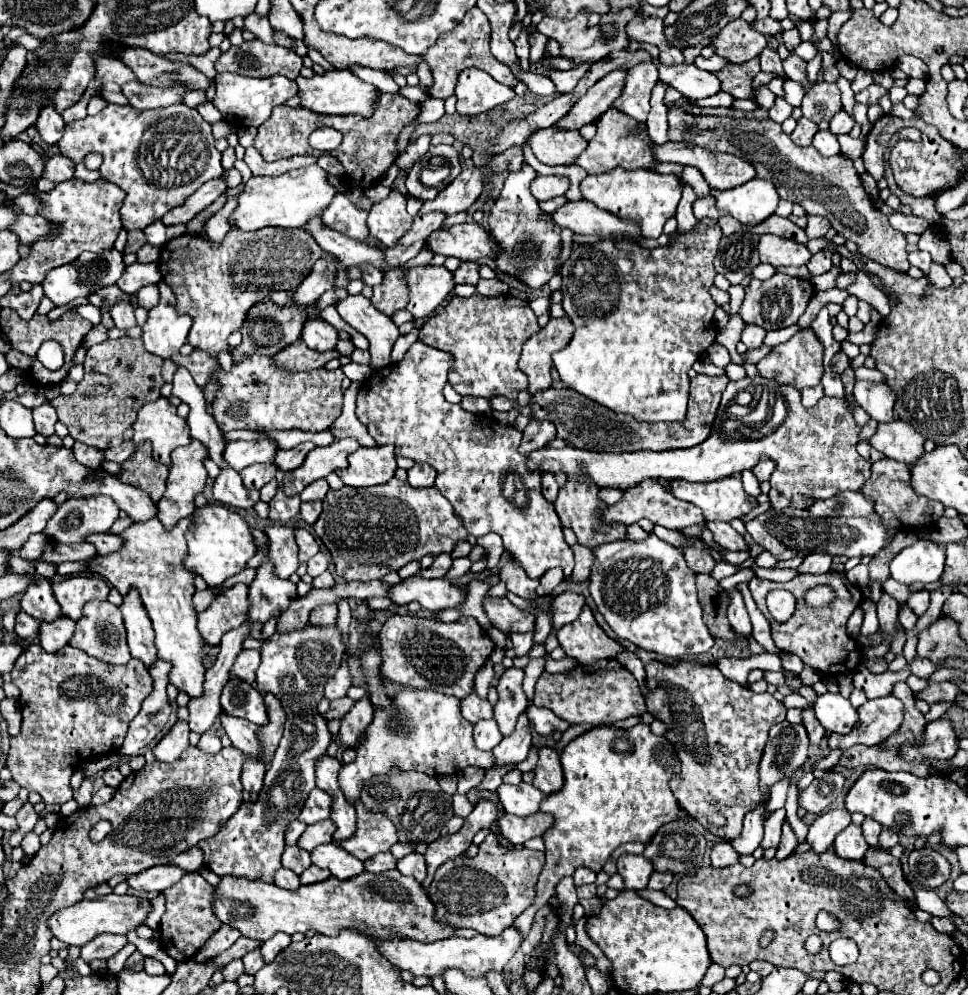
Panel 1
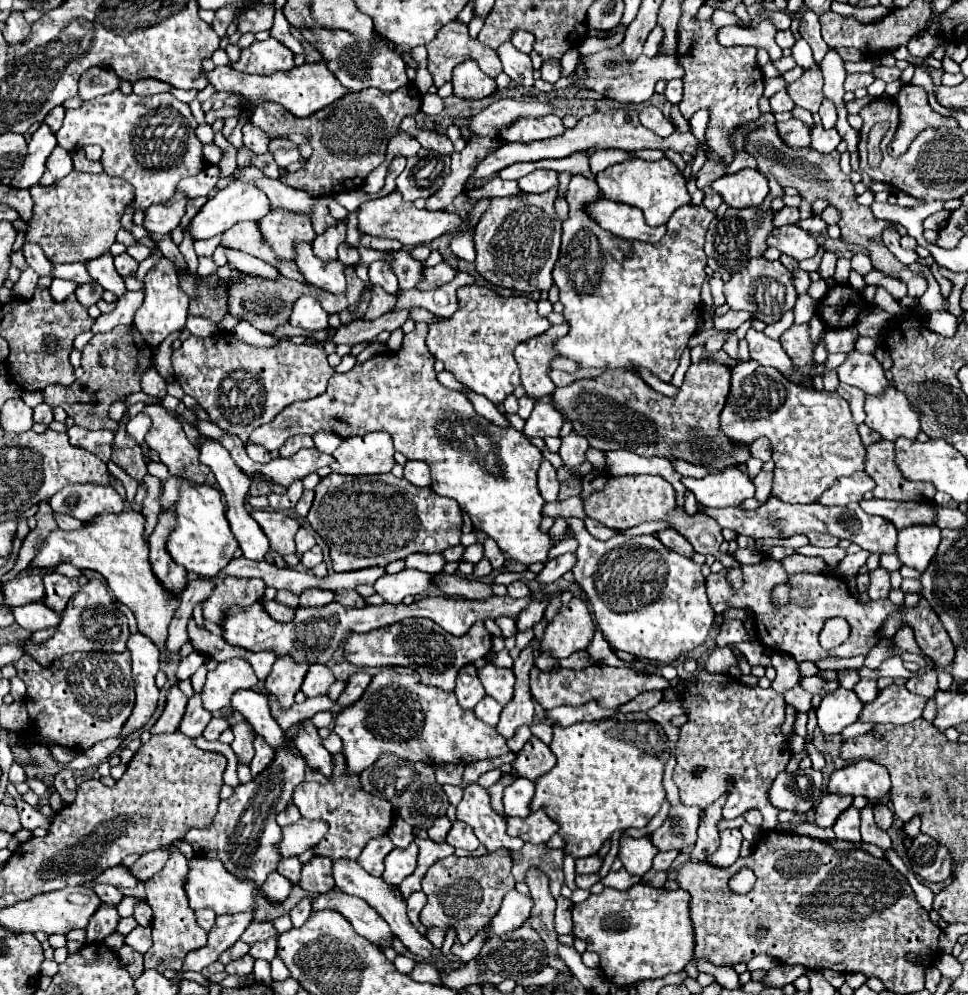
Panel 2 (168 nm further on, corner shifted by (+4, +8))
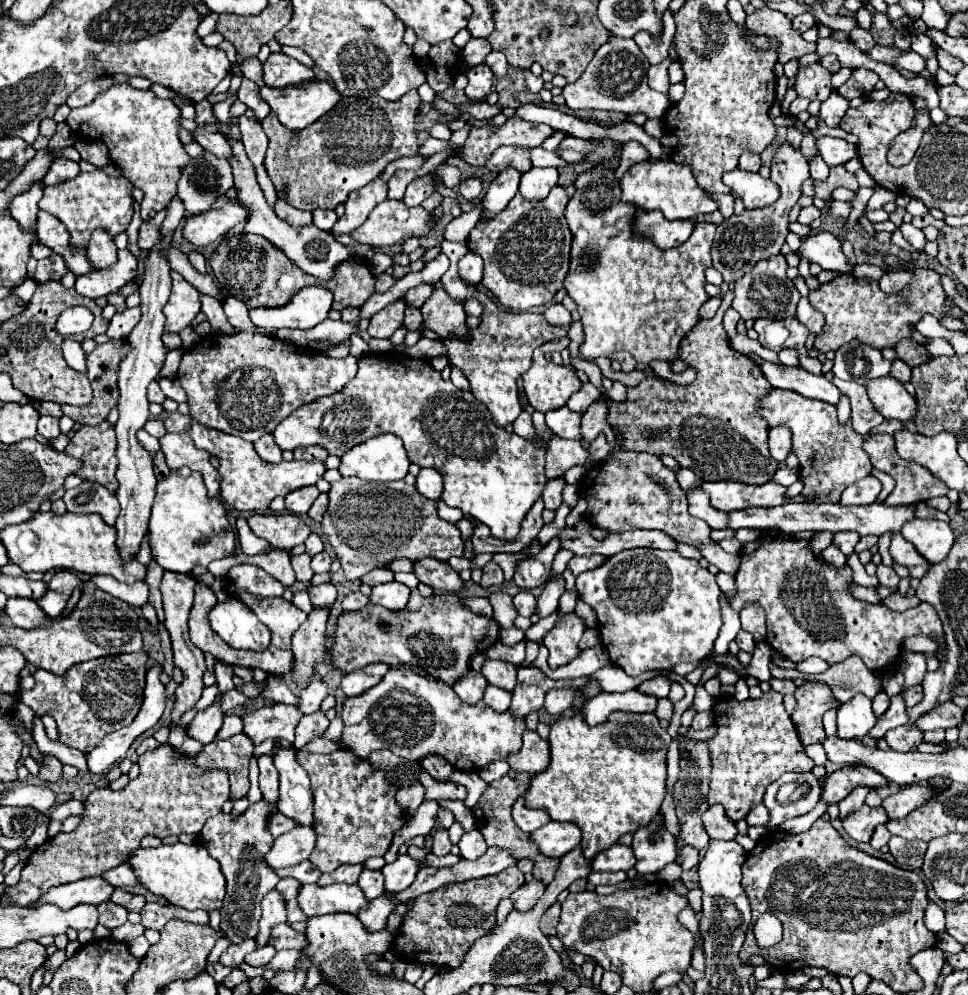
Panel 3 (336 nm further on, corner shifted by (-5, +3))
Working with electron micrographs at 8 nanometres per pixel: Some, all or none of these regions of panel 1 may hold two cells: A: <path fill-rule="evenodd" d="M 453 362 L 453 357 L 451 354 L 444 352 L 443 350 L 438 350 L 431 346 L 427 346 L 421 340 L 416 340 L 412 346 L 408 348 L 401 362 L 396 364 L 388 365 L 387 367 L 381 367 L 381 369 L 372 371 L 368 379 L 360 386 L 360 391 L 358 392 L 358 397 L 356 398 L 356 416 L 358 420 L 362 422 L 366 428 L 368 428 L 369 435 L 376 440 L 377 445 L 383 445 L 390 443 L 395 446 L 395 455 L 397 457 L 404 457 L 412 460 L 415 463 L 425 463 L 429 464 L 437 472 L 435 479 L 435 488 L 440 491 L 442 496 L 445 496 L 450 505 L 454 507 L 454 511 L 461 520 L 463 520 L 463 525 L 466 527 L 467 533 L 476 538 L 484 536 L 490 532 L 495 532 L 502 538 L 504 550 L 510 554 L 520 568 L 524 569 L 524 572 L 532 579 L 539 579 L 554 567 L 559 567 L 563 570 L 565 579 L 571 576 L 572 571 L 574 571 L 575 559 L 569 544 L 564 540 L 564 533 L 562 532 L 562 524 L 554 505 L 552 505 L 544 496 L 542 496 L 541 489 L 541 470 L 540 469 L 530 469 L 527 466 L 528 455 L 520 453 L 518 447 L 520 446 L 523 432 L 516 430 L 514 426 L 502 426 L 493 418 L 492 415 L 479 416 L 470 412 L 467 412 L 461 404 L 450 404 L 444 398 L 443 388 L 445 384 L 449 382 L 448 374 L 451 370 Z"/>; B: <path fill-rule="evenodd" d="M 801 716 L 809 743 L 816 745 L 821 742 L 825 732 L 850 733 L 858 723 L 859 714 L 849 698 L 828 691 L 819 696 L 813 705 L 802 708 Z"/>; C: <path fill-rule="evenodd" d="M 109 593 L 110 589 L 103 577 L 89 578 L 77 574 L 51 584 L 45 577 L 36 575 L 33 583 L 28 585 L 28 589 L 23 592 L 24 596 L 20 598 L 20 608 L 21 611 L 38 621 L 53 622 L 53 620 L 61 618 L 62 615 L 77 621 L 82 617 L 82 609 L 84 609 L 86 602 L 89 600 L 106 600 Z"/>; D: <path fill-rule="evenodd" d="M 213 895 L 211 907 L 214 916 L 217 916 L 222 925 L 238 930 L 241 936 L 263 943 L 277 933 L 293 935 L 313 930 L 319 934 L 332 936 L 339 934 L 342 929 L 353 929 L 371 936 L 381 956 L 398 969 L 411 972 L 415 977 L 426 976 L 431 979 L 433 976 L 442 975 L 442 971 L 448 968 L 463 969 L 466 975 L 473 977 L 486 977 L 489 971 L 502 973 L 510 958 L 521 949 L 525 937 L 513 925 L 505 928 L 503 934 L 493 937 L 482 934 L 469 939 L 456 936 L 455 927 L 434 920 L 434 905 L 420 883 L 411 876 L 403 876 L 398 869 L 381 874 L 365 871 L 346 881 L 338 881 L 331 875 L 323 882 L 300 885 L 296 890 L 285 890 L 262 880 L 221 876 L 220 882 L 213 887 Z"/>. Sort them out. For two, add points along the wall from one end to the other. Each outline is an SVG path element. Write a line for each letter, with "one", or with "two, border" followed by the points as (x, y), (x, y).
A: one
B: two, border (813, 705), (815, 718), (826, 731)
C: two, border (51, 584), (51, 590), (63, 614)
D: two, border (455, 935), (427, 943), (404, 937), (390, 937), (387, 940), (371, 937)

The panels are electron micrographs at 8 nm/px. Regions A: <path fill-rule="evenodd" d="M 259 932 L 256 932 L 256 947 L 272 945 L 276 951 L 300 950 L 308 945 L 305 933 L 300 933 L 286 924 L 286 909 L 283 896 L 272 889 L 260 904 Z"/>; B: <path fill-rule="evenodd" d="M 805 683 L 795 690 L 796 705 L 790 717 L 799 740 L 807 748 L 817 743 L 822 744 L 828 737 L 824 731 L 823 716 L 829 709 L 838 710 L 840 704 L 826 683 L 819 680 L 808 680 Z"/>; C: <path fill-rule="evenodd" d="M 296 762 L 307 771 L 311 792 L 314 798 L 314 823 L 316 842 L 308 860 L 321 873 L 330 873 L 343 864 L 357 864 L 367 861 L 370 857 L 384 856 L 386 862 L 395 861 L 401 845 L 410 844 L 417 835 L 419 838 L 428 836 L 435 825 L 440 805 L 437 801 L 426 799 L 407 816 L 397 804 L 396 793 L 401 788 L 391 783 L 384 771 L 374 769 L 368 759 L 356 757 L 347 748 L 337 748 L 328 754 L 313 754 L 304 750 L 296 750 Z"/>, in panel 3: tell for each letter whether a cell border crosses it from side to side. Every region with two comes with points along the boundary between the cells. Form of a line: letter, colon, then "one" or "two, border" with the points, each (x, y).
A: two, border (285, 922), (280, 922), (271, 931), (268, 944)
B: one
C: two, border (408, 816), (393, 836), (391, 846), (384, 855)

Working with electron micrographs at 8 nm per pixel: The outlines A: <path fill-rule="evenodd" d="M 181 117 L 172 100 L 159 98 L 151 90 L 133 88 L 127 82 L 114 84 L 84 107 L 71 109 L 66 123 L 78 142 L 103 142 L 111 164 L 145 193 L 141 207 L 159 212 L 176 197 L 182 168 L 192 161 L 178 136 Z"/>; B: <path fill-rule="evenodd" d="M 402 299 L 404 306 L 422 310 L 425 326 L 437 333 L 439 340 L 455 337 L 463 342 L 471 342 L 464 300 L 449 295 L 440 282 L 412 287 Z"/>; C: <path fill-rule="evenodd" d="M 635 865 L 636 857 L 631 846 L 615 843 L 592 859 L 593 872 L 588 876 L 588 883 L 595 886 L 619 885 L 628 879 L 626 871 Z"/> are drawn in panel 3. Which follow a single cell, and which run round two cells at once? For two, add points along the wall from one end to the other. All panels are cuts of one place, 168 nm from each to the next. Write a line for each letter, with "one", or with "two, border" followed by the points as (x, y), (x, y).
A: one
B: two, border (434, 285), (428, 297), (421, 308)
C: two, border (593, 872), (621, 870), (625, 872)

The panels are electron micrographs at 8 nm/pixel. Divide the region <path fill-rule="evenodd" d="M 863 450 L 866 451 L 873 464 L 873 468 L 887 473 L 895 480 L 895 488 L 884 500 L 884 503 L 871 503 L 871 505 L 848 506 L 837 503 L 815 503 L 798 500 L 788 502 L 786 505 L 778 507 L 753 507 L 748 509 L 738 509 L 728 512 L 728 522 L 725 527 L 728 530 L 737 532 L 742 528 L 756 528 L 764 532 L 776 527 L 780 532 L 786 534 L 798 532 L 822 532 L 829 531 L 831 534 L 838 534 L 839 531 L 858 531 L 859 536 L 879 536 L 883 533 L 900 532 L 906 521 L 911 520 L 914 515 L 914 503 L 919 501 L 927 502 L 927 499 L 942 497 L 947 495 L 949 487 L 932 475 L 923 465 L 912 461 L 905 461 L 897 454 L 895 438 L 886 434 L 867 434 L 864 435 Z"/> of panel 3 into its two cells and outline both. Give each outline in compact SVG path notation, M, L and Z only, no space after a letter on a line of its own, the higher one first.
M867 434L864 435L863 450L866 451L873 464L873 468L887 473L895 480L895 488L884 500L887 506L892 505L912 505L919 501L927 502L927 499L942 497L947 495L949 487L932 475L931 471L927 470L923 465L912 461L905 461L897 454L895 438L886 434Z
M795 500L778 507L753 507L730 511L725 527L733 532L742 530L742 528L756 528L767 532L770 528L777 526L780 532L792 535L803 531L816 533L829 531L831 534L838 534L839 531L858 531L859 536L876 535L882 537L883 533L886 532L900 532L906 521L915 516L914 504L887 506L884 503L871 503L871 505L848 506L841 504L841 502L815 503L808 501L805 503Z

